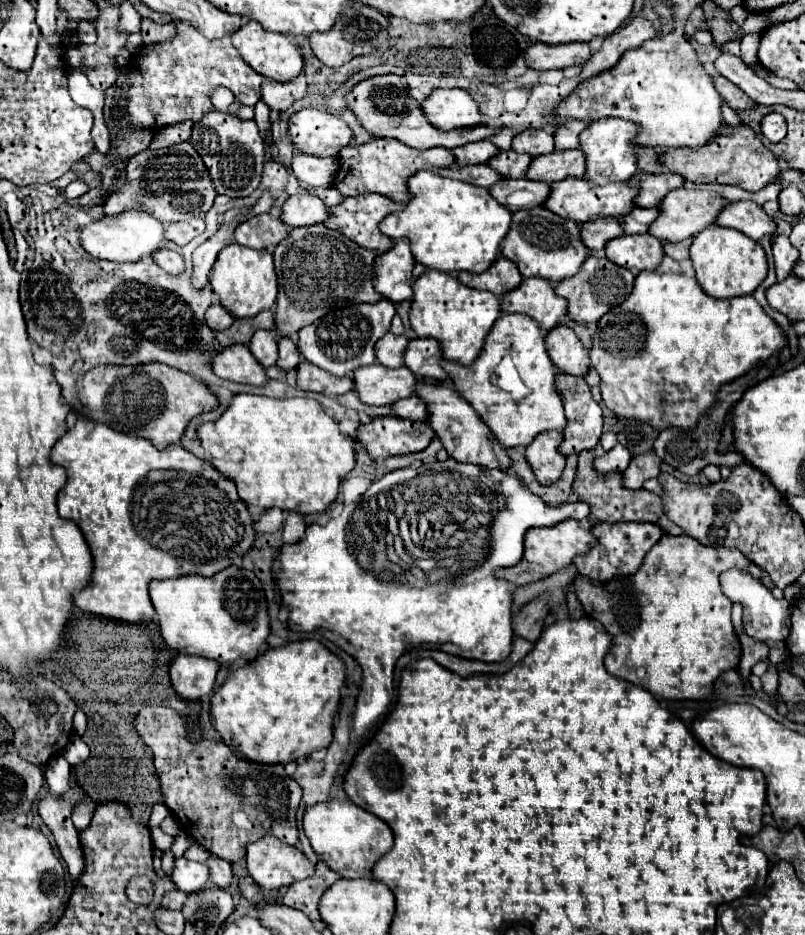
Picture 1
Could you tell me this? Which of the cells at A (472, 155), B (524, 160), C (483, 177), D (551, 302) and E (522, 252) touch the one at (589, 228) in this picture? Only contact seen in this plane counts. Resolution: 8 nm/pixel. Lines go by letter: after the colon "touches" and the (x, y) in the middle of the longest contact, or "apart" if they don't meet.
A: apart
B: apart
C: apart
D: apart
E: touches (584, 241)

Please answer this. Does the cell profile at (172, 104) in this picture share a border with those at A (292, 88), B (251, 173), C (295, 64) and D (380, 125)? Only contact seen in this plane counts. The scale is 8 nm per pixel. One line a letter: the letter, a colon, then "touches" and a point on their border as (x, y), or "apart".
A: touches (260, 88)
B: touches (202, 114)
C: touches (243, 58)
D: apart

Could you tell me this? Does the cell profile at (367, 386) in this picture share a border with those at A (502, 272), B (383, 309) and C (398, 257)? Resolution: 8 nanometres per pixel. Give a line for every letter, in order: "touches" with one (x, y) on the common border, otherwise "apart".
A: apart
B: touches (362, 366)
C: apart

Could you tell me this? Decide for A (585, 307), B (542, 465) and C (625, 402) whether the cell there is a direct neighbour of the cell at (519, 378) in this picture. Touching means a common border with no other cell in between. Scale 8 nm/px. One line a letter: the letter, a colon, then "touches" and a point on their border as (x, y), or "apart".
A: apart
B: touches (544, 431)
C: apart

